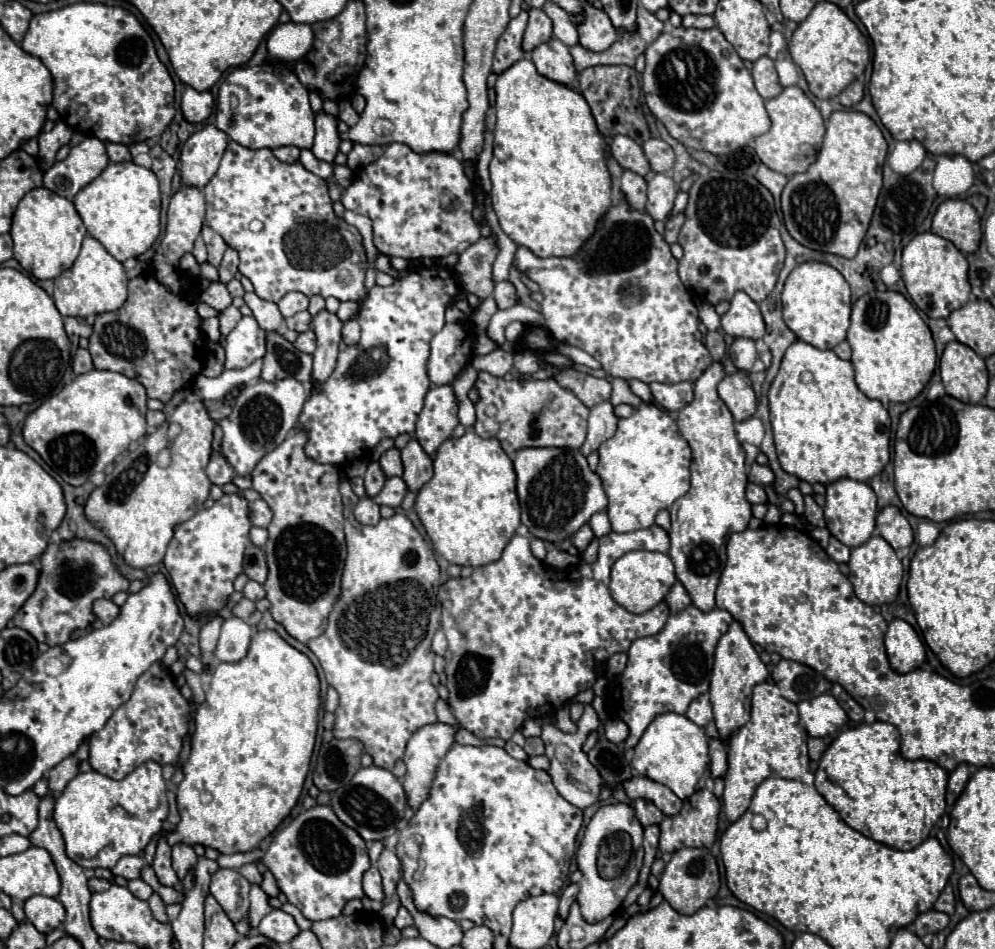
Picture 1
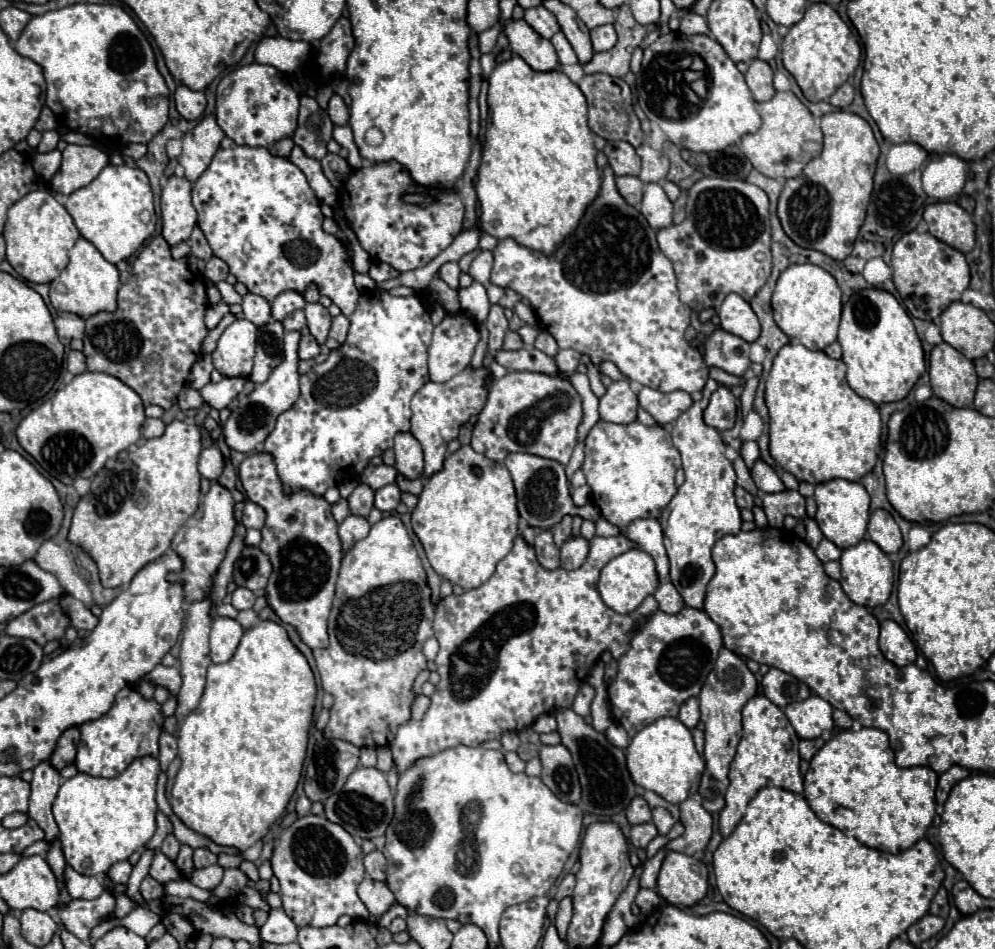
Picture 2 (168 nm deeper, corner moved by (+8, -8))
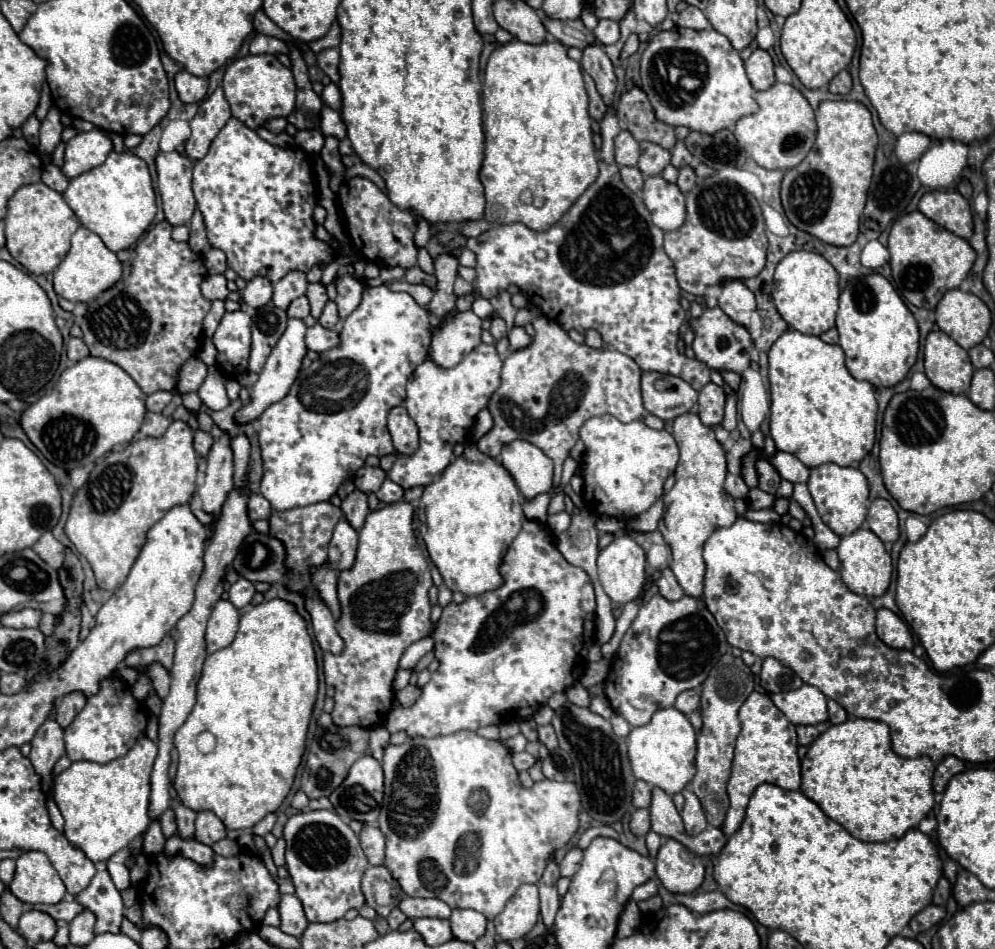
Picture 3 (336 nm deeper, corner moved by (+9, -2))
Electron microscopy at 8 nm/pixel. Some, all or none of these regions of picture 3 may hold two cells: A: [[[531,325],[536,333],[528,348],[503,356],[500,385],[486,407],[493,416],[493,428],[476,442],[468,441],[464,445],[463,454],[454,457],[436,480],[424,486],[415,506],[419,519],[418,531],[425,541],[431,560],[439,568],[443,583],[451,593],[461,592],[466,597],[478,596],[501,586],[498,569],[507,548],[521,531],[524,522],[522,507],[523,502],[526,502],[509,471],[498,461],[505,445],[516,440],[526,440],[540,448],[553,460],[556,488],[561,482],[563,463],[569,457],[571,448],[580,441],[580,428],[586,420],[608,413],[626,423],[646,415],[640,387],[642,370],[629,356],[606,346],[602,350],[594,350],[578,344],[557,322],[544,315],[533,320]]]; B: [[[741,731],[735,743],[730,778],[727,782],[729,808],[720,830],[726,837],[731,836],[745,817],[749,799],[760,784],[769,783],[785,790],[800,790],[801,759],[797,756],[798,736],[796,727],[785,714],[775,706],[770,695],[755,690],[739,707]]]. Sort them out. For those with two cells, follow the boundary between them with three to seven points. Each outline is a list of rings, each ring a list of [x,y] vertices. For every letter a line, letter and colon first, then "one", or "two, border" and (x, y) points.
A: two, border (475, 442), (476, 446), (483, 453), (497, 459)
B: one

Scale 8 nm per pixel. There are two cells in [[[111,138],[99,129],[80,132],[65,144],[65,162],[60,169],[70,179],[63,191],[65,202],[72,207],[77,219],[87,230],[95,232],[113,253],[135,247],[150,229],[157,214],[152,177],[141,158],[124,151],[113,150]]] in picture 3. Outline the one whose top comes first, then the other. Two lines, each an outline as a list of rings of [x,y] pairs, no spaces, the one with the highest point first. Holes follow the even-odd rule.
[[[99,129],[80,132],[65,144],[65,162],[60,169],[68,179],[101,166],[113,150],[111,138]]]
[[[131,151],[110,152],[104,164],[70,179],[62,195],[81,225],[95,232],[108,250],[117,253],[134,248],[157,214],[157,189],[154,189],[149,172],[145,161]]]

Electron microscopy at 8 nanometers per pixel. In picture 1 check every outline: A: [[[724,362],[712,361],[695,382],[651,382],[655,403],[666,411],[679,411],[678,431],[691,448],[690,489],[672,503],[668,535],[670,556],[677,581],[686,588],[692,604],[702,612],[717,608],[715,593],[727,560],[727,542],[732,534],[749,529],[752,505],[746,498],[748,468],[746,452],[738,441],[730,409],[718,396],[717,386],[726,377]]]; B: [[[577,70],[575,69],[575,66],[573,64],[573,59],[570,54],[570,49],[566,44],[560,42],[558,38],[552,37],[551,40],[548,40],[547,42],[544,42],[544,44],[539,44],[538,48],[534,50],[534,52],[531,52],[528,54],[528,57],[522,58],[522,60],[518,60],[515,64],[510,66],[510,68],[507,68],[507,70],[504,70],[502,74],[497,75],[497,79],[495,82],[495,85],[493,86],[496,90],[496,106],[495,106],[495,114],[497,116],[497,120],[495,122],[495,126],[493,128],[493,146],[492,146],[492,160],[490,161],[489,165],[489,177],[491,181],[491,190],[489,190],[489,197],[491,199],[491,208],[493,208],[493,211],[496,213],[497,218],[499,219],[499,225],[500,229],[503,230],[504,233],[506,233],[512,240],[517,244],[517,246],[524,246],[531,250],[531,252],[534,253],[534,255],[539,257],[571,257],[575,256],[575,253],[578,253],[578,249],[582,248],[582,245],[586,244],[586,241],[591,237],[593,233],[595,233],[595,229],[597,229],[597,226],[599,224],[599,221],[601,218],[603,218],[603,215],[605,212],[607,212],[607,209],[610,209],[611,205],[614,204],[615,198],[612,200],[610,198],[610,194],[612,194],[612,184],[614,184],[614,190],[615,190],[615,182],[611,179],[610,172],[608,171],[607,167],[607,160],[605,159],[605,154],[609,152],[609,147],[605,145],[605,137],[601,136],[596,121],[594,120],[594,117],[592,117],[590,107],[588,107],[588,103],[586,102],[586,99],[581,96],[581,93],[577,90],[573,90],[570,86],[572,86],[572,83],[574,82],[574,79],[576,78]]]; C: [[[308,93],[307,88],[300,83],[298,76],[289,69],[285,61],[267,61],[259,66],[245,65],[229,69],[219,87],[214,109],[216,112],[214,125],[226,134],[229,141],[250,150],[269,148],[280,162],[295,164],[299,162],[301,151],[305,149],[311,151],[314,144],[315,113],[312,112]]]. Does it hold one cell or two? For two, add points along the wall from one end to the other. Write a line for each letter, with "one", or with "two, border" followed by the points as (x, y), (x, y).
A: two, border (693, 383), (692, 399), (678, 410)
B: two, border (527, 58), (542, 75), (569, 87)
C: two, border (273, 150), (276, 147), (293, 145), (300, 151)

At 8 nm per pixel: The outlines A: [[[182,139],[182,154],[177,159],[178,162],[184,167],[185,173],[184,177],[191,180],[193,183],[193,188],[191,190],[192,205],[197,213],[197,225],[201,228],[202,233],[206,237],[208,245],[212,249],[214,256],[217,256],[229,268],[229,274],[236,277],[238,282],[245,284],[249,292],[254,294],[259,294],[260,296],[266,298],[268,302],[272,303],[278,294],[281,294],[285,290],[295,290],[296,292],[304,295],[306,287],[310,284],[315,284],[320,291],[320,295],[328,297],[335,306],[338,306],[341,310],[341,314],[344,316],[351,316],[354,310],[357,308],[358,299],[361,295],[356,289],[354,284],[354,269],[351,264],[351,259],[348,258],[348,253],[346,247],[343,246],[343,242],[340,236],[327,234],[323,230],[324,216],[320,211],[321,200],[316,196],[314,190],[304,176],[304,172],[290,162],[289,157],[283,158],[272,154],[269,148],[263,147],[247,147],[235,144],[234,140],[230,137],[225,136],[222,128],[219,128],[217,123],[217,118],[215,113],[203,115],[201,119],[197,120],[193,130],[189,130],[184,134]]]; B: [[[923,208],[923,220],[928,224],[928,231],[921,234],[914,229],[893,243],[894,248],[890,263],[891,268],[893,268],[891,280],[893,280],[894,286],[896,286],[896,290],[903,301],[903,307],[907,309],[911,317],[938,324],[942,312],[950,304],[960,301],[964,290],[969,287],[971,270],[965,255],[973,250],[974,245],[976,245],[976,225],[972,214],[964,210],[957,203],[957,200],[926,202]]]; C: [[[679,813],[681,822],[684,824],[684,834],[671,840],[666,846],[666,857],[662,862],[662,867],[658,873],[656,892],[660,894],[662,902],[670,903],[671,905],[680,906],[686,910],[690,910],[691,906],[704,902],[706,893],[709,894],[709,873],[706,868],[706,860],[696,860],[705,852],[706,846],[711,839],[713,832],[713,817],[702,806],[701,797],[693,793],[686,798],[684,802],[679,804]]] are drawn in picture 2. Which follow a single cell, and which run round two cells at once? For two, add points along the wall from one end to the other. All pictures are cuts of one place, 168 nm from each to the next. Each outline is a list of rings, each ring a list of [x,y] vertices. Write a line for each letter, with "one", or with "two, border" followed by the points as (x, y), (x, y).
A: two, border (225, 136), (219, 142), (205, 170), (192, 182)
B: two, border (927, 232), (929, 231), (941, 241), (965, 254)
C: two, border (667, 851), (681, 851), (695, 856)

